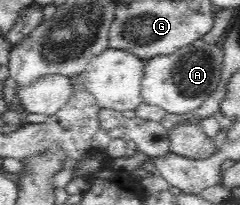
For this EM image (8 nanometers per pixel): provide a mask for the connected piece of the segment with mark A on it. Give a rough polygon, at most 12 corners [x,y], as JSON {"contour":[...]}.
{"contour":[[196,40],[146,60],[145,104],[185,115],[222,74],[220,45]]}

